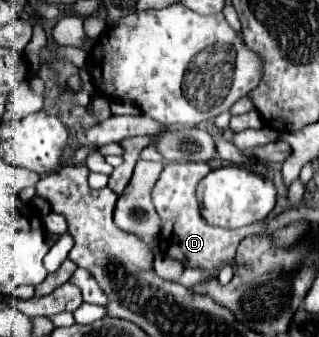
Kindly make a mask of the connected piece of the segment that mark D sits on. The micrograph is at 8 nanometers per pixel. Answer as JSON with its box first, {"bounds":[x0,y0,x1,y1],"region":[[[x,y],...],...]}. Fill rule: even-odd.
{"bounds":[153,163,265,279],"region":[[[165,163],[165,169],[153,189],[153,203],[157,207],[159,217],[163,219],[161,227],[161,249],[167,251],[173,259],[181,261],[185,267],[203,267],[211,271],[209,279],[219,275],[221,261],[233,261],[237,245],[253,233],[265,229],[265,221],[253,223],[243,229],[219,229],[209,227],[199,213],[199,203],[195,197],[195,187],[199,179],[203,179],[211,171],[207,163]]]}

